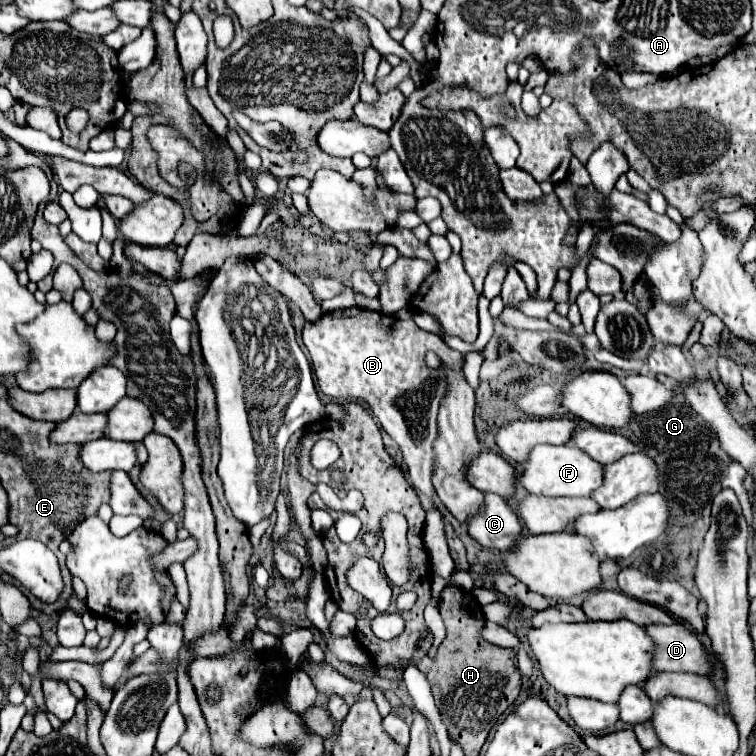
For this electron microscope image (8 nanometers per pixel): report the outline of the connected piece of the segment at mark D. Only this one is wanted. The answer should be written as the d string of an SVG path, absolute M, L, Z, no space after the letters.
M648 625L646 633L654 643L652 667L656 671L686 671L698 675L710 671L698 637L684 625Z

